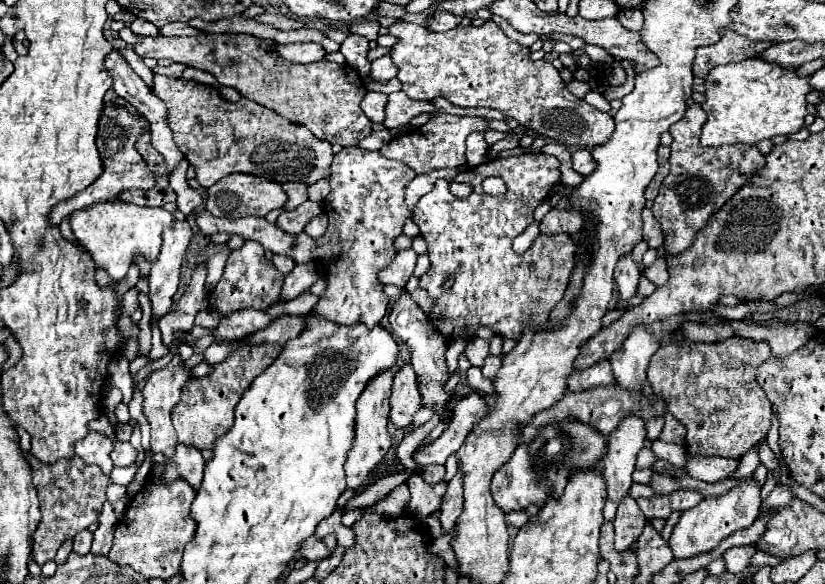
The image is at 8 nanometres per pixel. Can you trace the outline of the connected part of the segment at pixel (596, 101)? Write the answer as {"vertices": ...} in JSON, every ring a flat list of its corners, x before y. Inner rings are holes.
{"vertices":[[591,90,584,98,584,100,596,107,602,112,608,112,611,109,610,103,606,100,603,94,599,94]]}

